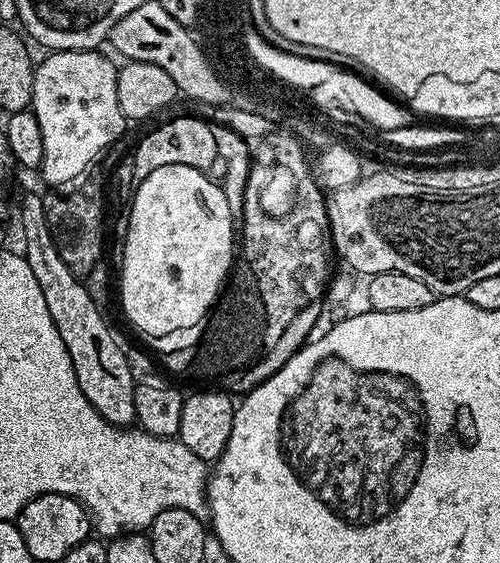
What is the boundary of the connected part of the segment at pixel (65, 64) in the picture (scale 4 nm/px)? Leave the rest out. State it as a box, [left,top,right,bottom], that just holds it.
[31,49,127,187]

